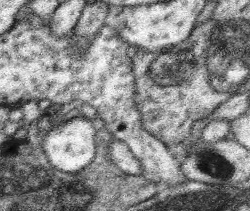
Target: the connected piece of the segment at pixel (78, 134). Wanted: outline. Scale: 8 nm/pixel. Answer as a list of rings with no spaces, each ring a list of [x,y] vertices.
[[[77,113],[68,116],[46,133],[41,141],[41,149],[58,171],[82,171],[96,155],[96,134],[92,120]]]

